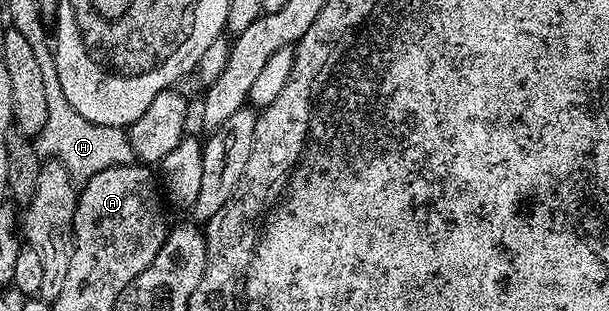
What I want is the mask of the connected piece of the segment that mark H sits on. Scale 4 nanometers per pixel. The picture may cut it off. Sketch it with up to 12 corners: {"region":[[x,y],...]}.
{"region":[[36,45],[49,117],[34,139],[76,180],[135,158],[122,126],[85,120]]}

